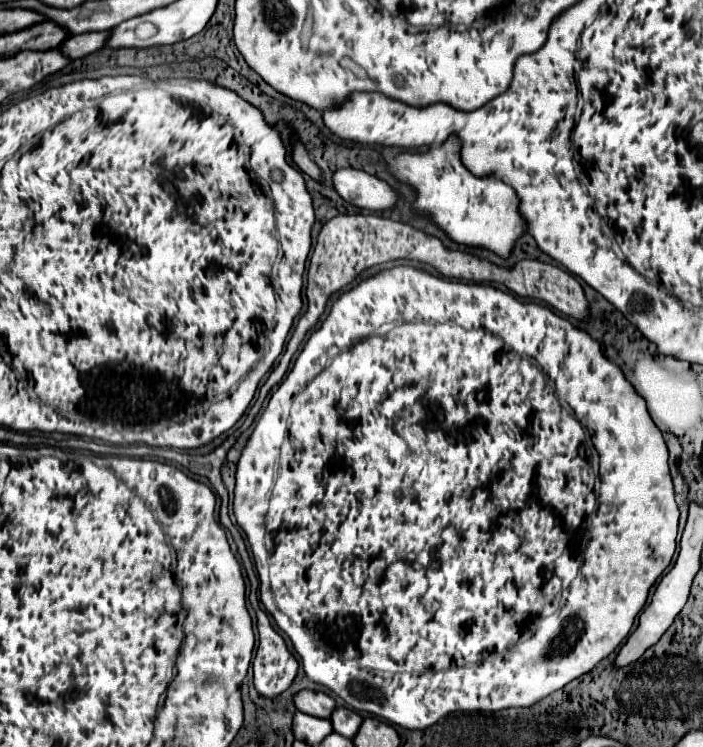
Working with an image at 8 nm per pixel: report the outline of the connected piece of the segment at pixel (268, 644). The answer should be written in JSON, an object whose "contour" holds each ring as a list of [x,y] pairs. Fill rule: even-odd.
{"contour":[[[257,617],[259,647],[253,661],[255,689],[265,697],[285,691],[297,675],[297,659],[289,653],[285,639],[273,629],[269,617]]]}

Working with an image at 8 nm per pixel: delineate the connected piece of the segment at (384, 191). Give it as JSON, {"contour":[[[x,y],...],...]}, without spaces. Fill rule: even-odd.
{"contour":[[[339,169],[333,175],[335,191],[351,205],[371,211],[391,209],[399,201],[399,191],[387,181],[369,175],[361,169]]]}

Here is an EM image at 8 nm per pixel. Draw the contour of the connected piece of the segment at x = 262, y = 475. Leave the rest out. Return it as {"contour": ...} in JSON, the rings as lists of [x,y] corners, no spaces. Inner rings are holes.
{"contour":[[[399,265],[399,267],[379,271],[377,275],[363,279],[353,289],[341,293],[337,297],[337,301],[333,303],[329,315],[321,323],[321,327],[311,333],[311,337],[307,339],[303,351],[299,353],[293,369],[283,379],[279,389],[271,395],[271,401],[269,401],[267,409],[259,417],[259,421],[255,425],[255,431],[249,437],[249,441],[247,441],[243,453],[241,453],[241,459],[237,463],[237,473],[235,473],[237,483],[235,483],[233,513],[235,513],[235,519],[237,519],[239,527],[247,535],[253,557],[265,557],[267,559],[269,580],[260,580],[260,601],[267,613],[277,623],[277,627],[283,633],[287,633],[287,637],[291,639],[295,651],[301,657],[301,665],[303,665],[307,677],[311,681],[331,689],[337,697],[341,697],[355,711],[367,711],[371,715],[377,715],[377,717],[393,723],[393,725],[401,725],[403,729],[427,729],[427,727],[435,725],[439,719],[443,719],[445,715],[449,715],[453,711],[501,711],[501,709],[507,709],[507,707],[531,707],[537,701],[541,701],[543,697],[563,689],[573,679],[589,673],[601,659],[605,659],[609,653],[613,653],[617,649],[617,645],[629,635],[637,613],[643,609],[643,605],[647,601],[647,595],[649,595],[649,589],[655,585],[659,575],[671,563],[671,557],[675,553],[675,539],[678,535],[680,511],[677,509],[677,503],[675,503],[675,497],[673,497],[673,481],[671,481],[667,457],[669,457],[669,451],[667,451],[665,439],[663,439],[659,427],[649,417],[649,411],[645,407],[645,399],[627,381],[623,371],[603,355],[601,345],[587,331],[575,327],[569,319],[565,319],[561,315],[555,315],[555,311],[551,311],[545,305],[537,305],[533,301],[519,301],[513,295],[509,295],[501,289],[495,289],[491,285],[451,281],[451,279],[431,275],[431,273],[427,273],[423,269],[417,269],[417,267],[411,267],[411,265]],[[587,433],[591,435],[589,441],[595,443],[595,449],[599,451],[599,457],[601,457],[601,469],[599,469],[601,489],[598,492],[598,499],[595,495],[595,469],[589,461],[589,451],[587,451]]]}

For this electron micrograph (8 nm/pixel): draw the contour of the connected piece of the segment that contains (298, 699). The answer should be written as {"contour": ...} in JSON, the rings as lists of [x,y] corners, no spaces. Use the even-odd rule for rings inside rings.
{"contour":[[[309,689],[297,691],[293,697],[293,703],[301,713],[307,713],[313,717],[323,717],[323,719],[327,719],[331,715],[331,711],[337,707],[337,703],[329,695],[325,695],[321,691],[309,691]]]}

